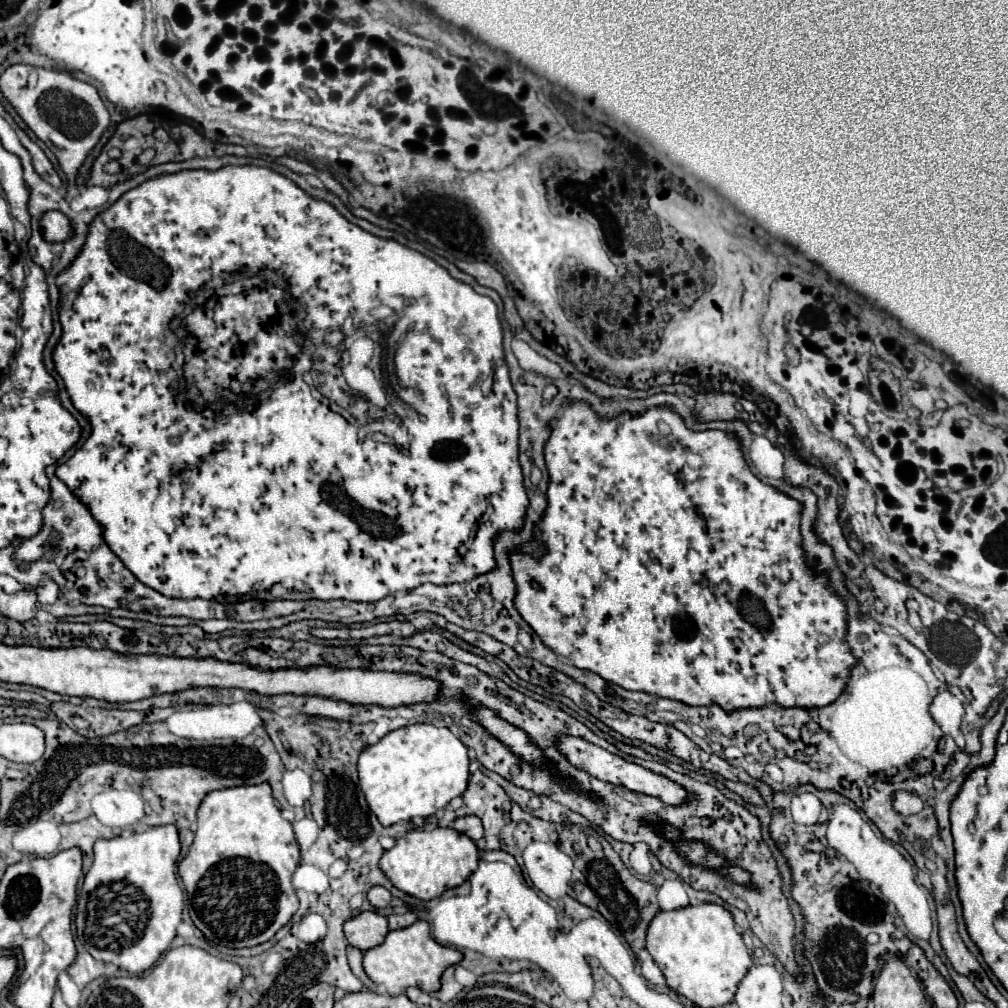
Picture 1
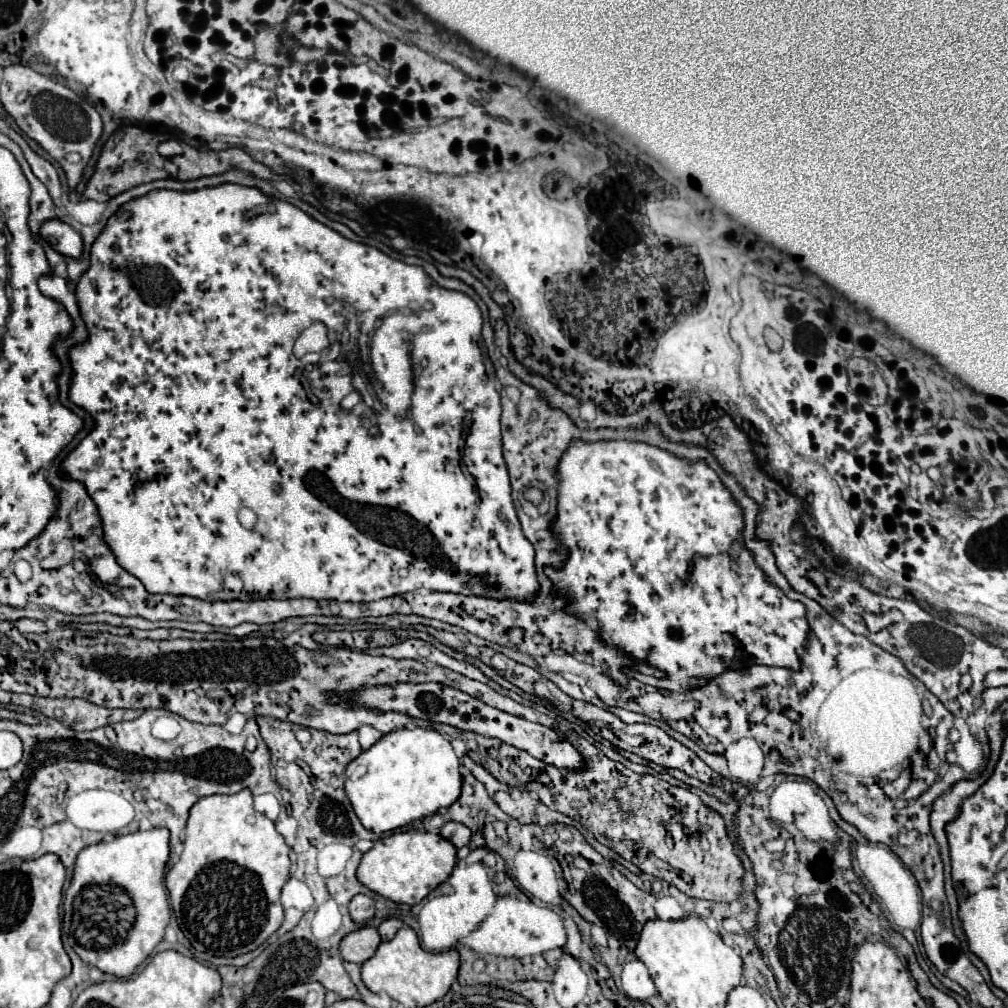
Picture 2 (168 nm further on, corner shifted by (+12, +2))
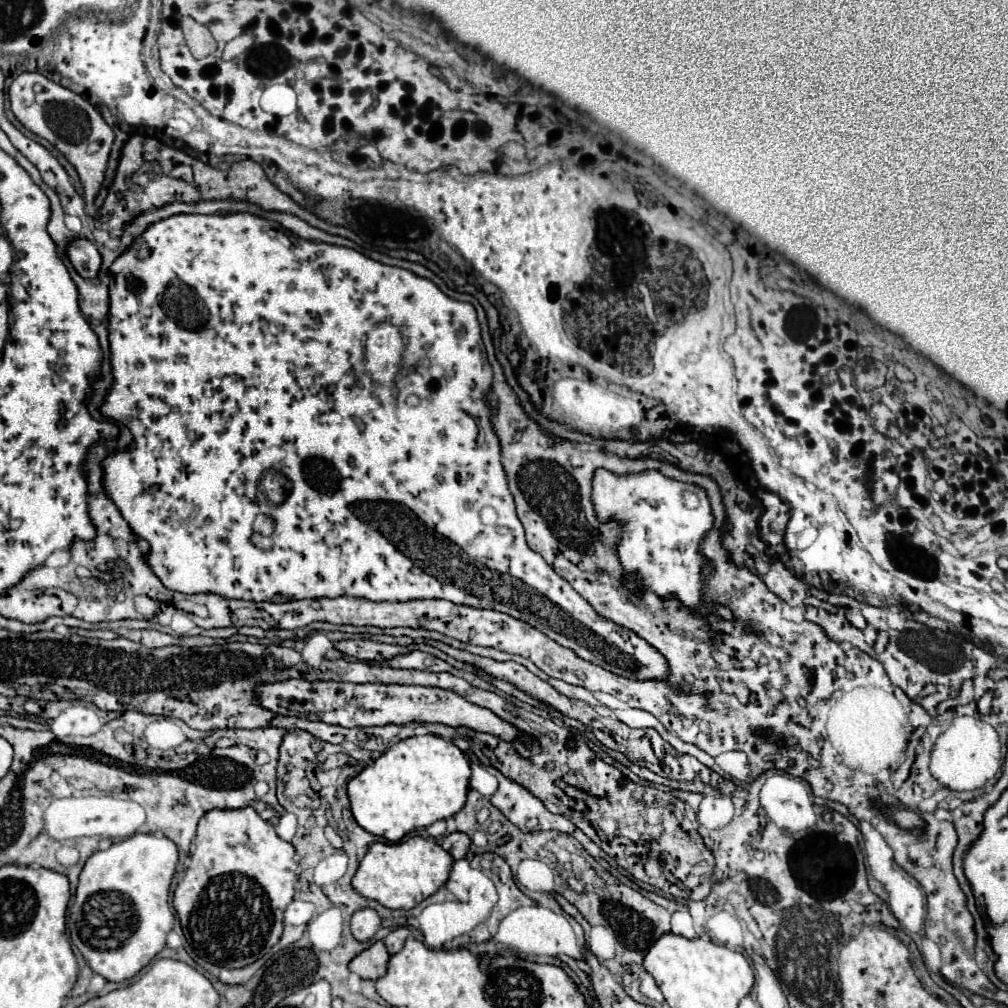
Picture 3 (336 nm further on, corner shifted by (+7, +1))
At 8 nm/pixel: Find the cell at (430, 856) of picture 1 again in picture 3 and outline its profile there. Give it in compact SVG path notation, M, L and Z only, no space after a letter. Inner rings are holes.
M417 835L399 843L373 843L359 863L353 877L353 889L387 909L413 909L445 885L451 865L453 857L441 849L435 839L423 839Z

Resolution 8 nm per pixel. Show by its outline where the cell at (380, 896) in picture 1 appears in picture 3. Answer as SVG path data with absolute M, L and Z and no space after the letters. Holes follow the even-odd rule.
M361 909L351 917L351 933L359 943L373 939L381 927L381 917L375 909Z

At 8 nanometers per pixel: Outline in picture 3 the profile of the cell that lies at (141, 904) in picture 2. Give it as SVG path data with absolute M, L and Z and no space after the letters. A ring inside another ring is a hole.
M137 833L87 859L71 905L69 933L87 965L103 979L115 983L131 979L165 947L167 933L175 924L175 915L169 905L175 865L177 847L161 833Z

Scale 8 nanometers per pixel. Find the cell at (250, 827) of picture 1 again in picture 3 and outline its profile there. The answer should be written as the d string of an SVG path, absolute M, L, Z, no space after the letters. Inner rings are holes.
M253 807L235 811L215 809L205 813L195 835L191 865L173 895L173 907L191 949L199 957L229 969L247 967L249 963L267 955L283 933L283 913L295 895L295 871L297 863L293 845L283 841L275 833L273 825L263 821Z

